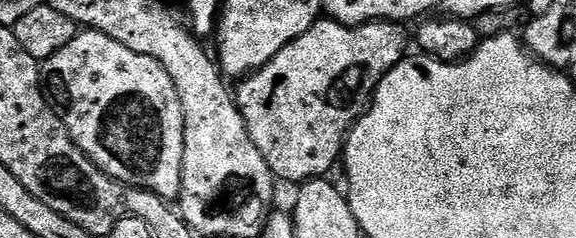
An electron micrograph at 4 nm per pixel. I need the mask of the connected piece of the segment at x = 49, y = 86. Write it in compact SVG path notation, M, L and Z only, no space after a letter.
M81 29L54 56L50 56L42 63L40 68L40 81L43 85L45 95L56 114L64 121L69 136L78 144L78 148L95 164L97 170L106 172L114 180L118 180L123 186L133 186L146 192L154 192L159 198L165 200L176 200L180 197L180 185L182 184L182 152L184 151L184 113L182 104L178 100L178 88L174 88L174 80L166 72L166 68L158 60L150 56L142 56L138 52L130 52L126 44L118 44L118 40L111 38L109 34L103 34L101 30Z

